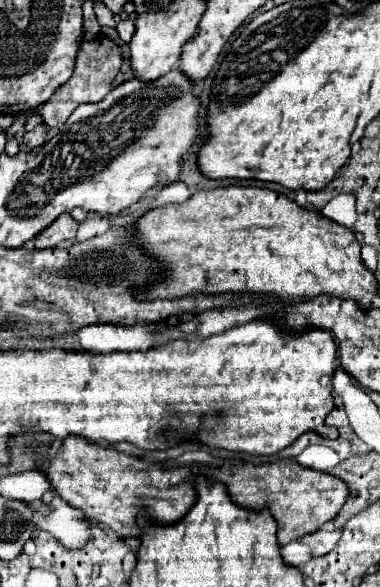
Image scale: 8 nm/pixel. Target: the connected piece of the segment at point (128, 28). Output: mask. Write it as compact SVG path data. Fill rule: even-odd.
M128 19L122 20L116 26L116 30L120 37L126 37L126 39L122 39L124 42L130 43L132 35L135 31L134 22Z

